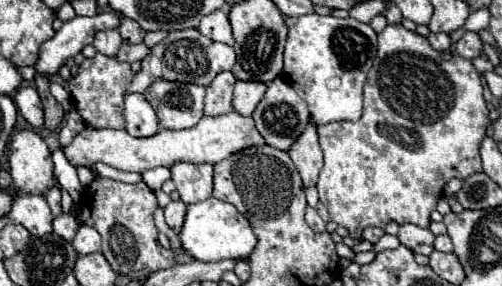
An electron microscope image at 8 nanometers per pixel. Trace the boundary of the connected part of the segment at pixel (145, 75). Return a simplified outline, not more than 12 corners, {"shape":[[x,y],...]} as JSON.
{"shape":[[173,31],[141,63],[129,93],[155,79],[207,87],[231,71],[235,51]]}

